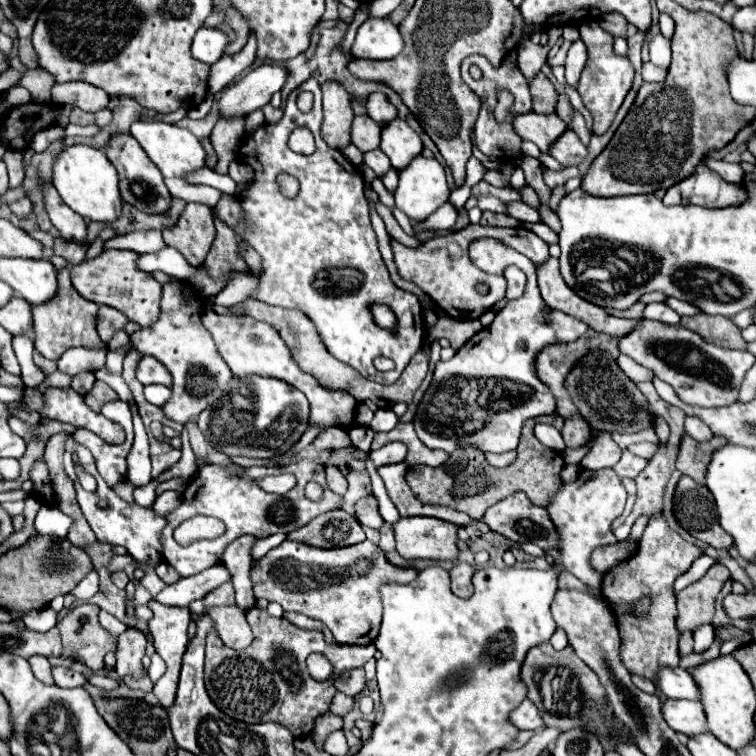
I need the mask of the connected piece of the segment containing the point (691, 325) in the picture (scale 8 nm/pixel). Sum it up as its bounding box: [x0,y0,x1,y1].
[680,315,746,349]

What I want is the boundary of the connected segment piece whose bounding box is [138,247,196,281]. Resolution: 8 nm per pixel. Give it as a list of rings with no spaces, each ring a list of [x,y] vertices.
[[[164,247],[154,253],[146,253],[138,257],[138,267],[140,271],[164,271],[170,277],[178,281],[186,281],[196,273],[196,267],[190,267],[188,261],[174,249],[174,247]]]

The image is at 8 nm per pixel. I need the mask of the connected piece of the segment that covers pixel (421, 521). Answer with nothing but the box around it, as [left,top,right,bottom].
[394,517,458,561]

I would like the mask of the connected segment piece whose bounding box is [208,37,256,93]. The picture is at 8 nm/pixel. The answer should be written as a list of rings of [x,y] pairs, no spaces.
[[[248,37],[248,43],[244,49],[236,55],[222,57],[216,65],[210,69],[210,79],[208,79],[208,93],[218,93],[226,85],[230,85],[244,69],[254,65],[254,53],[256,53],[256,39]]]

